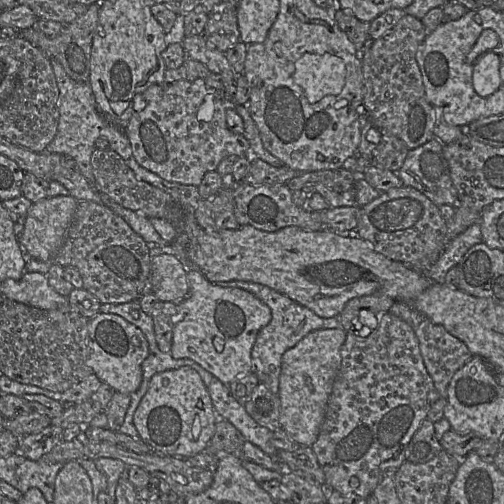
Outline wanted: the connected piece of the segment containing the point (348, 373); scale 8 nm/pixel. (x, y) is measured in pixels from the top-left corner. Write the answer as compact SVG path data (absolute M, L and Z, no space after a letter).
M390 312L385 313L377 327L365 337L346 332L341 357L324 421L311 447L324 471L327 487L362 499L373 494L388 469L397 469L407 460L413 436L440 395L424 365L415 329Z

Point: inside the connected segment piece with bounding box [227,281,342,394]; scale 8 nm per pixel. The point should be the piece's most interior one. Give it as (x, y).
(290, 322)

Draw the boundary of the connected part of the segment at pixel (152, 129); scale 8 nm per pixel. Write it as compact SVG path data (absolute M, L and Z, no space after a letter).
M186 77L185 79L172 83L152 84L144 91L144 93L135 96L134 111L135 112L133 113L130 120L125 124L125 127L121 127L125 131L130 141L133 155L136 161L142 167L159 175L161 178L167 181L198 187L201 184L205 174L210 171L216 171L219 163L225 157L230 155L243 157L248 156L251 153L251 145L245 136L242 134L236 134L229 129L226 120L226 107L216 91L206 85L205 79L197 78L190 80L188 77Z

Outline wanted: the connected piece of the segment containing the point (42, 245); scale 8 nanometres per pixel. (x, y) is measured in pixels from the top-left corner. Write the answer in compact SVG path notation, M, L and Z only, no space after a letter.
M71 195L48 196L33 203L27 213L23 232L17 235L27 255L39 261L53 261L64 243L77 206L78 200Z

